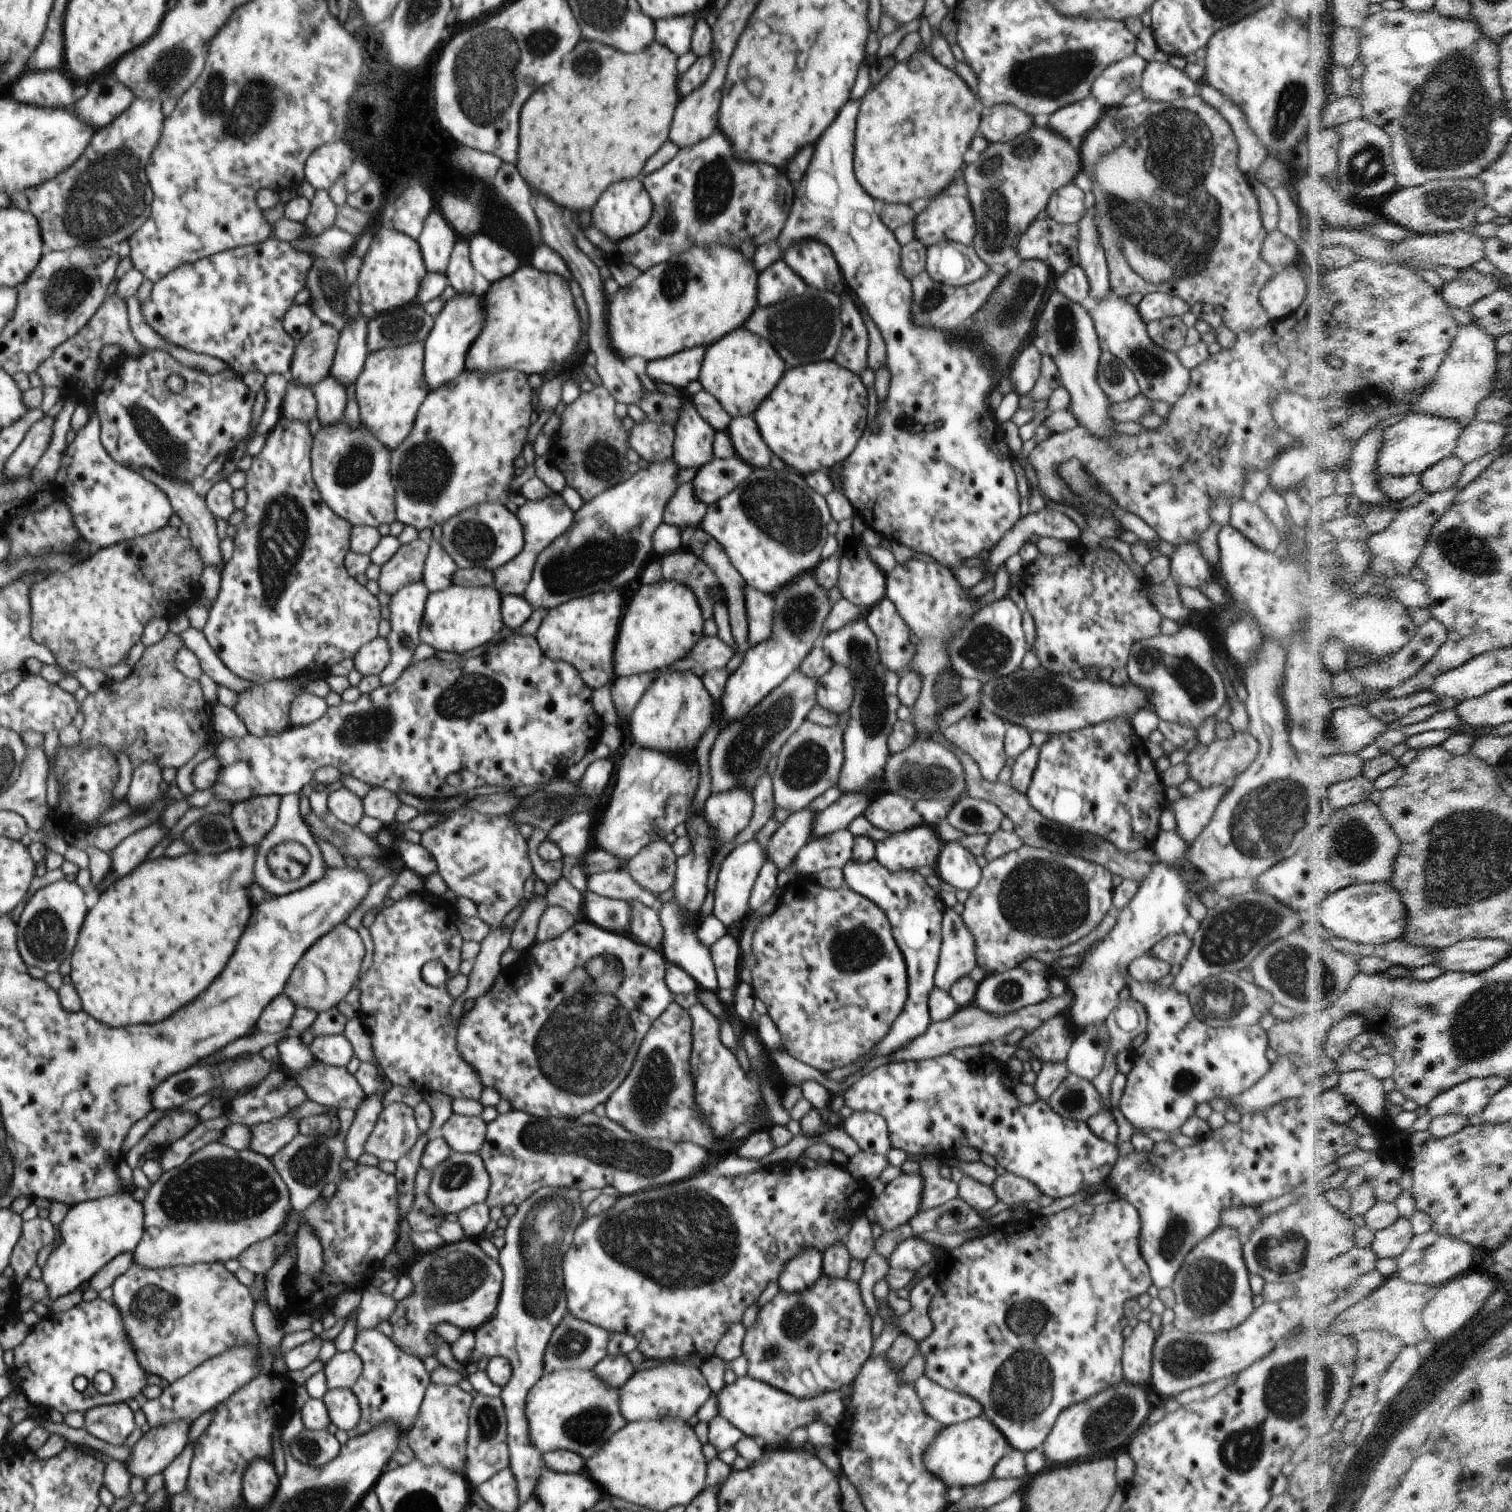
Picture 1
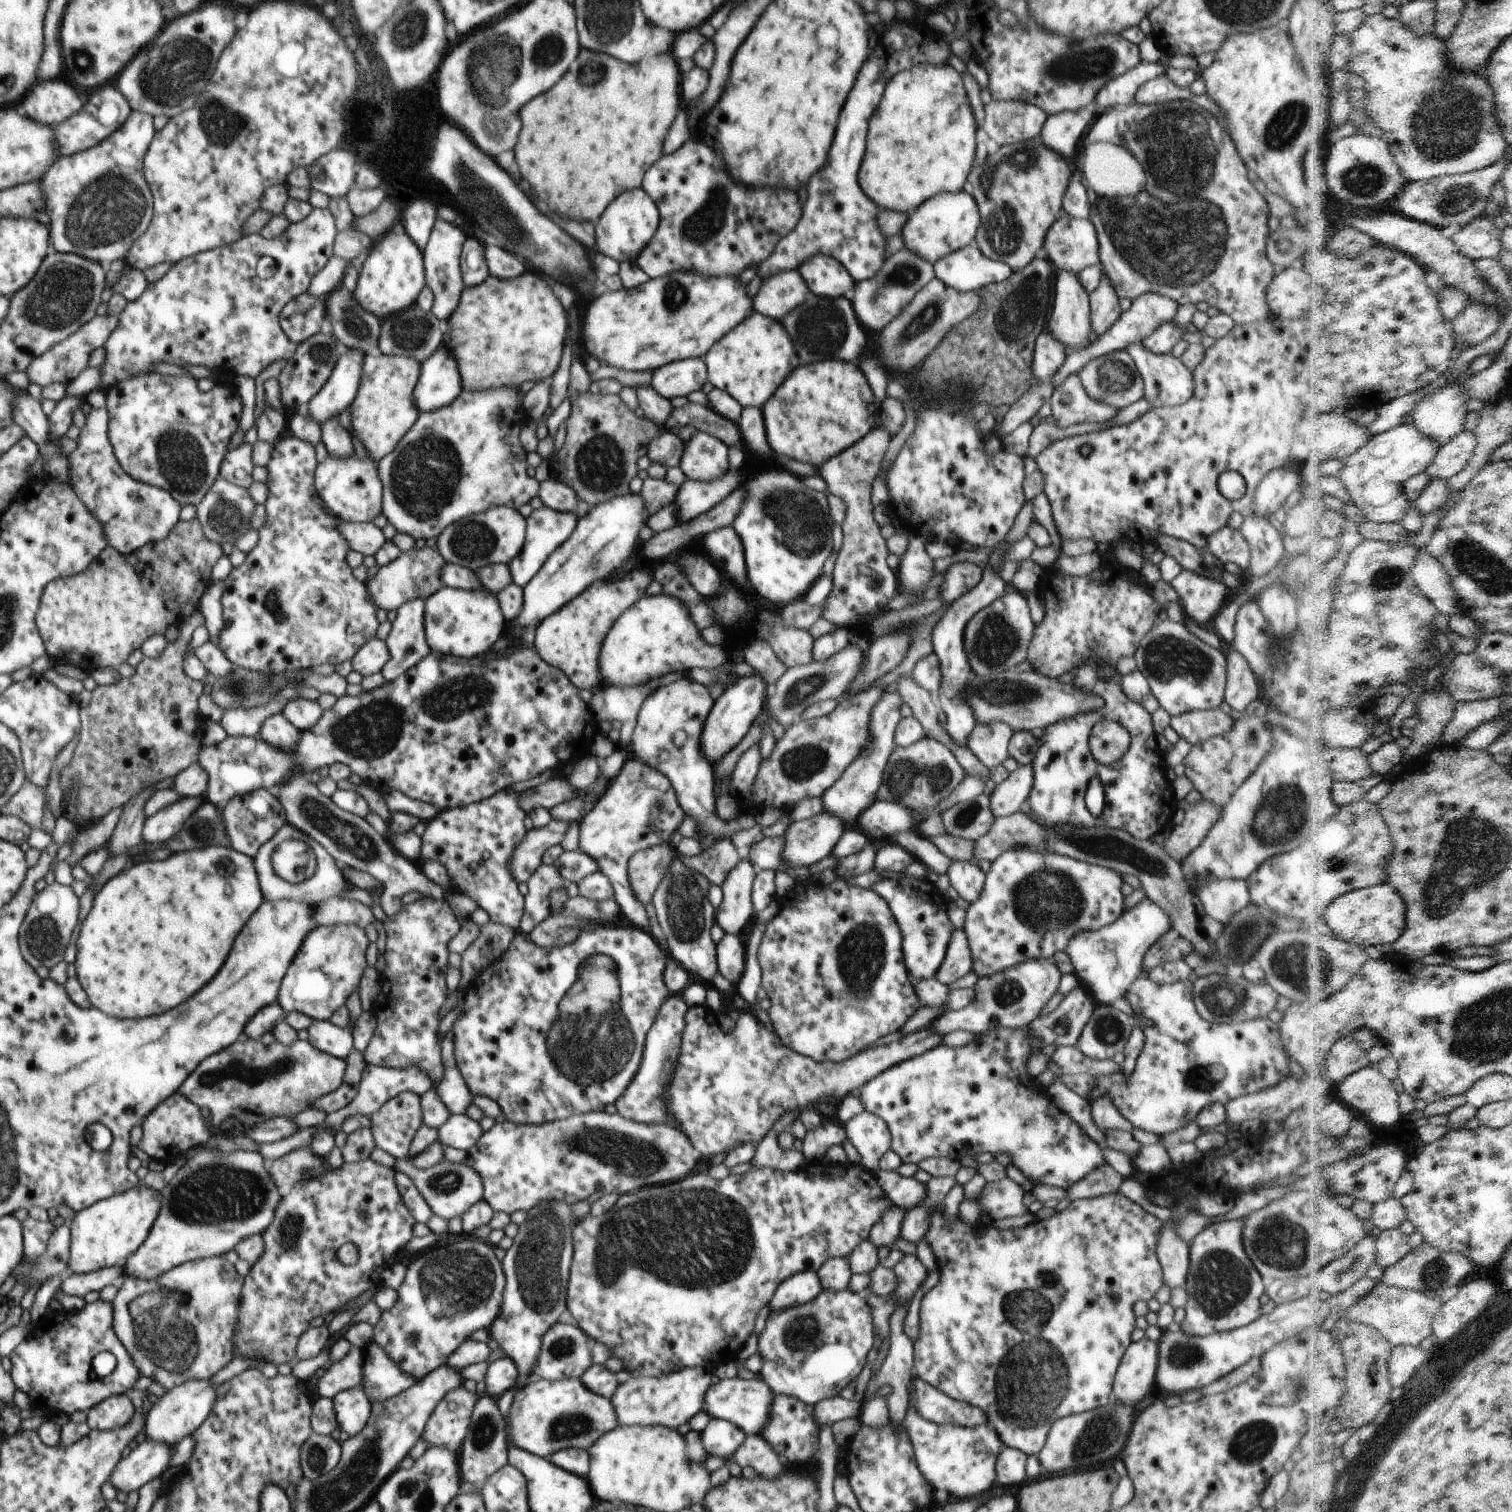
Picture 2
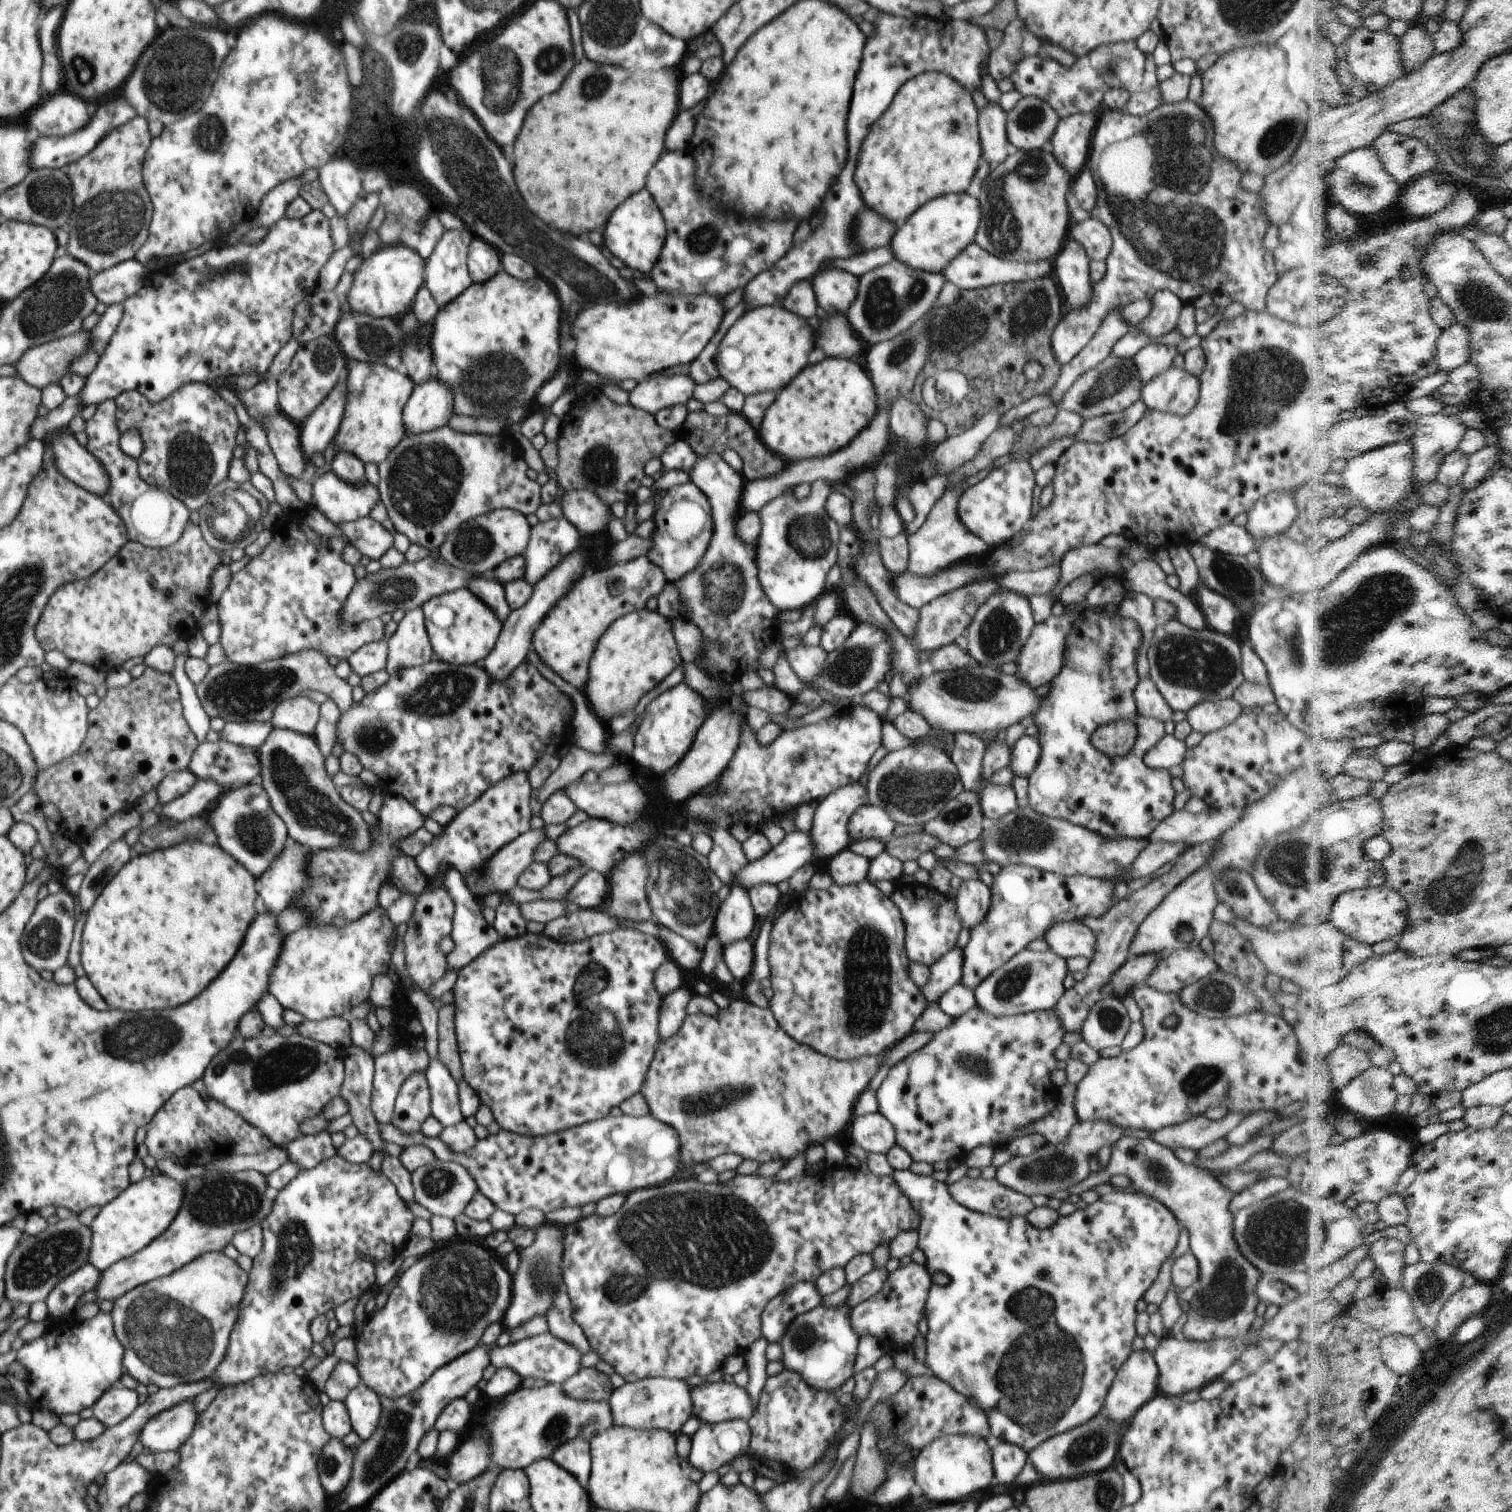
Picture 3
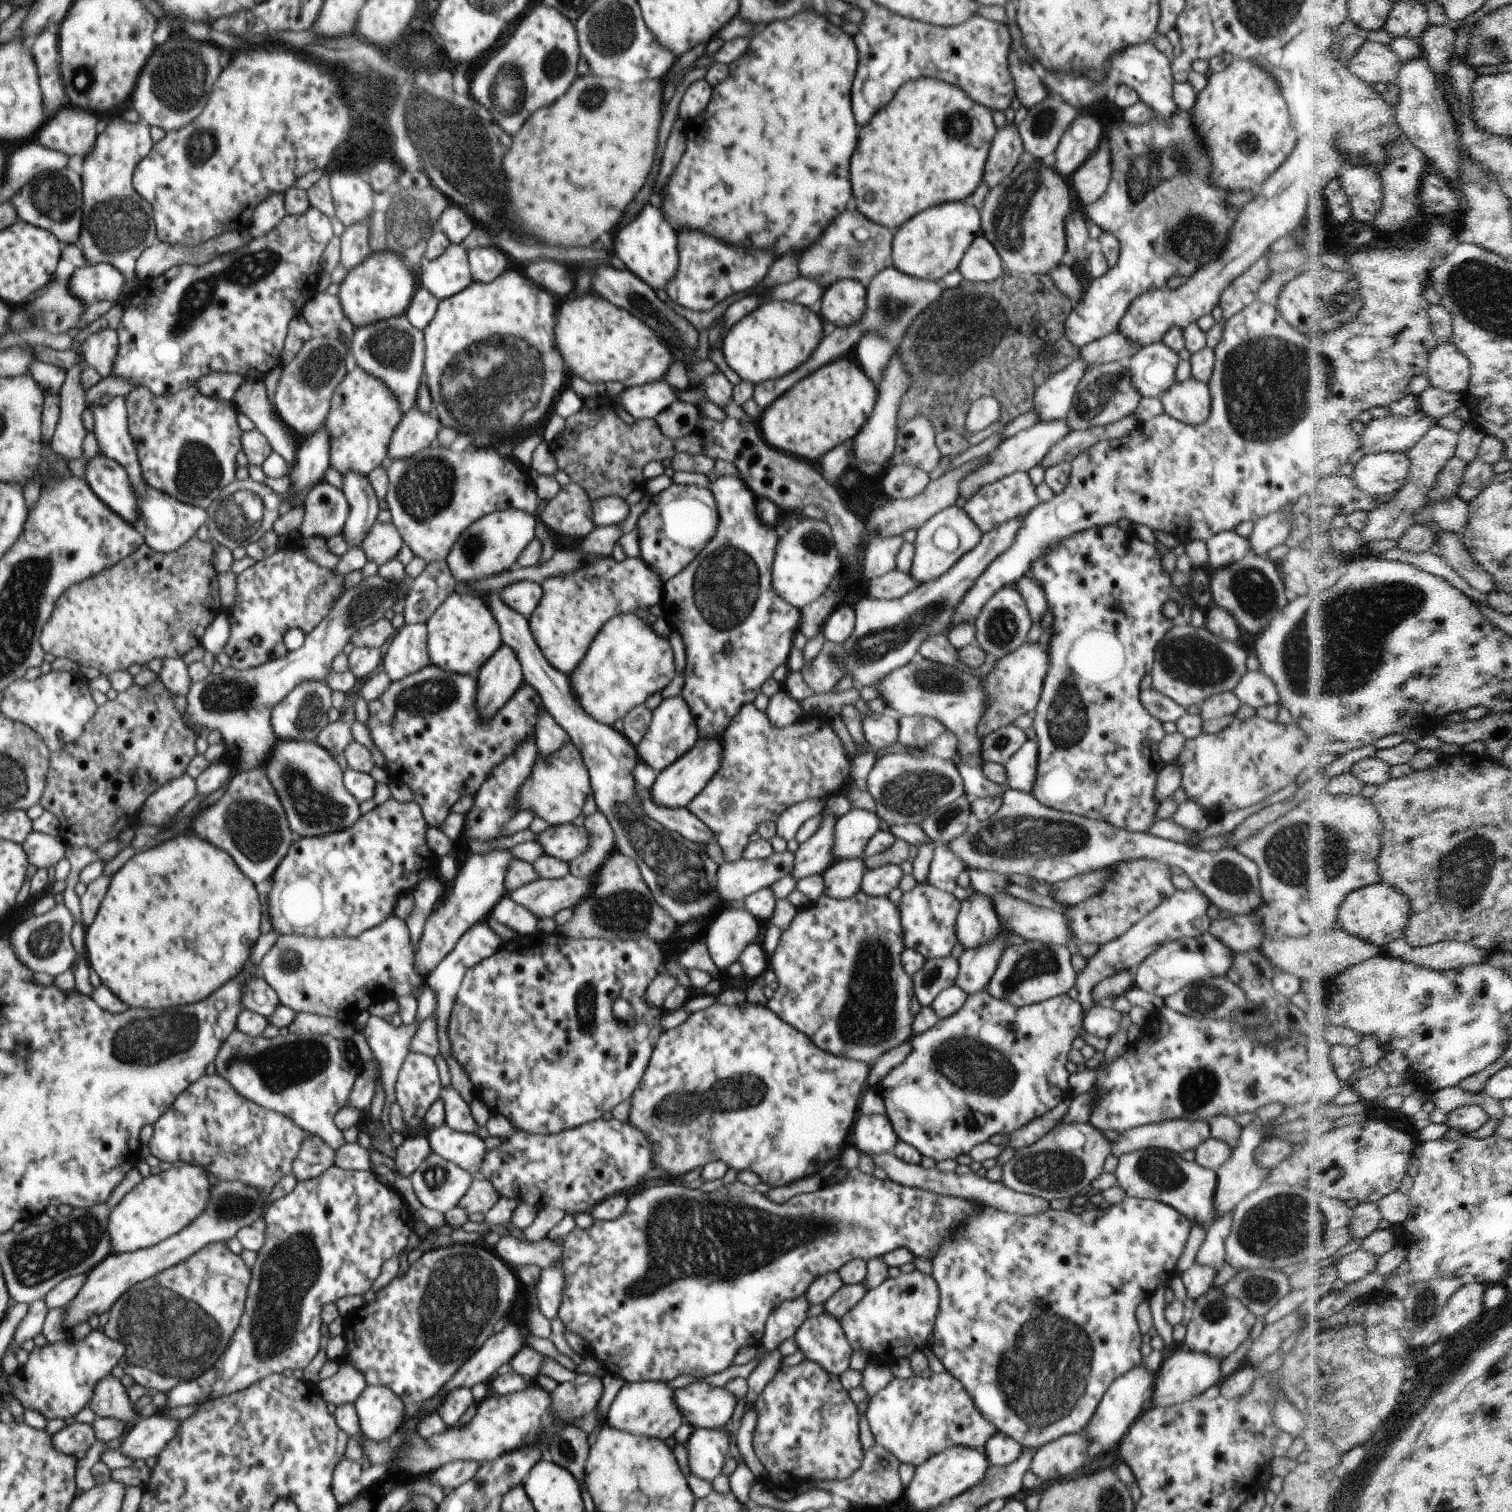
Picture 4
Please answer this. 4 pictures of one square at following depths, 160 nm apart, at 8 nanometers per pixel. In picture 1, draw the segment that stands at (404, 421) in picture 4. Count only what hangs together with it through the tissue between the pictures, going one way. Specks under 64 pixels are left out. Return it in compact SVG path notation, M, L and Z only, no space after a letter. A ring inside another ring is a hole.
M460 295L445 302L445 307L435 316L430 334L424 341L424 382L428 392L452 382L466 368L465 356L474 339L480 334L485 319L483 296Z

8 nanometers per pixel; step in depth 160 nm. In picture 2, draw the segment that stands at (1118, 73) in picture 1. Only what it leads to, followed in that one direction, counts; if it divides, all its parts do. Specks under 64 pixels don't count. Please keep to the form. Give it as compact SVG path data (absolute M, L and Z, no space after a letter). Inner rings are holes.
M1140 61L1133 69L1105 84L1095 96L1094 102L1100 111L1110 110L1118 105L1132 105L1137 88L1142 83L1161 77L1166 67L1159 63Z

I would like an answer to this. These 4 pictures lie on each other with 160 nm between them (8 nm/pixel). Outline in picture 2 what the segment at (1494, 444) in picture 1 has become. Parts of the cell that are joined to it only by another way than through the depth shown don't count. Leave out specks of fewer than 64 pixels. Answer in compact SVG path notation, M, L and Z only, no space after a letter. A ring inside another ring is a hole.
M1464 431L1448 446L1442 447L1433 465L1427 473L1433 478L1450 480L1456 477L1471 464L1479 448L1479 438L1474 431Z

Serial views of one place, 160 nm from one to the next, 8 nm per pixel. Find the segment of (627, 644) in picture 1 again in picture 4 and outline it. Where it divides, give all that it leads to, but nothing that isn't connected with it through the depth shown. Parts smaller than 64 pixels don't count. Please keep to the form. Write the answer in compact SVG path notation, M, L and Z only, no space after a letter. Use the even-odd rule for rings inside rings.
M622 613L613 616L602 625L600 632L590 643L584 658L569 674L571 690L575 693L582 709L590 717L602 724L613 726L618 718L626 717L634 707L640 706L655 692L662 692L678 674L675 658L669 640L656 634L650 623L639 618L635 613Z

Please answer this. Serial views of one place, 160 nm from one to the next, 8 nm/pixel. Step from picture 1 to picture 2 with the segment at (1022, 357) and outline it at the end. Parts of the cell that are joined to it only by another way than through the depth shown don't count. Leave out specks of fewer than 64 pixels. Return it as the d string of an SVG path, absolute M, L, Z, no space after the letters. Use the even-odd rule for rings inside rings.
M1045 330L1035 342L1032 372L1040 381L1050 382L1054 373L1065 361L1067 352L1067 346L1056 337L1053 337L1050 331Z

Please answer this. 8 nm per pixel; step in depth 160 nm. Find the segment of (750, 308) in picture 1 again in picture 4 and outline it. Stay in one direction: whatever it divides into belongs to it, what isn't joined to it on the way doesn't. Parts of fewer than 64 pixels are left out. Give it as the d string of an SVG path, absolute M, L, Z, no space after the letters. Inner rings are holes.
M591 291L560 306L554 330L567 372L591 383L620 381L626 387L635 387L662 381L673 362L669 346L655 330Z

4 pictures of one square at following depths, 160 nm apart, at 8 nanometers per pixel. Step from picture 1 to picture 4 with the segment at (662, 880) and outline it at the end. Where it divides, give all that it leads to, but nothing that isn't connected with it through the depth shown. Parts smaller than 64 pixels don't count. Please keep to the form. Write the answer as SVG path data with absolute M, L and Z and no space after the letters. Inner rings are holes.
M614 850L607 855L604 864L596 872L596 875L593 876L592 890L590 890L588 896L584 897L573 908L572 918L567 923L557 925L556 931L565 937L573 939L606 939L609 941L623 939L627 941L628 939L636 940L648 937L659 944L664 944L674 936L677 928L678 924L674 922L671 914L662 904L655 903L655 896L648 888L646 882L644 882L636 861L618 850Z

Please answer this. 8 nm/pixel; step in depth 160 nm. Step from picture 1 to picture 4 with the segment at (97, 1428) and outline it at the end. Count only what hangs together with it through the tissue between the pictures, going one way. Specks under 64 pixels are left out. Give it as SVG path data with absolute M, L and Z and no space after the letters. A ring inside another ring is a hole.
M112 1373L102 1377L93 1390L90 1408L96 1417L117 1418L119 1421L132 1421L136 1412L130 1406L126 1387Z

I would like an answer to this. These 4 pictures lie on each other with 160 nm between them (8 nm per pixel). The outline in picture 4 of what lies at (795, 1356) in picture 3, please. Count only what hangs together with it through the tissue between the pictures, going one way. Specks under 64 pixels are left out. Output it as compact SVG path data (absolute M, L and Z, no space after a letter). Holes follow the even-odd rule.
M824 1312L807 1318L795 1332L795 1341L806 1359L817 1362L830 1374L840 1376L850 1368L853 1348L838 1319Z

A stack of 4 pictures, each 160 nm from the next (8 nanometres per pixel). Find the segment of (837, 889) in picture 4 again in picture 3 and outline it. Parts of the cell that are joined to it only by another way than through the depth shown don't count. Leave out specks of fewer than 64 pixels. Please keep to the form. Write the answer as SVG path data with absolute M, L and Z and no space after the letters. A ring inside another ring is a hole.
M849 848L839 852L828 862L827 873L834 883L850 886L867 880L870 859L852 852Z

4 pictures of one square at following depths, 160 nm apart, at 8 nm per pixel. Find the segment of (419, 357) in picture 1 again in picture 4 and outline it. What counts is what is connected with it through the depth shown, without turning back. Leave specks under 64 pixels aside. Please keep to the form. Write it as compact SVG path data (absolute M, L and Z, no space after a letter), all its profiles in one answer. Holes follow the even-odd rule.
M351 365L344 380L336 387L325 420L329 436L329 463L340 474L358 473L365 477L387 461L387 448L403 412L392 391L377 378Z

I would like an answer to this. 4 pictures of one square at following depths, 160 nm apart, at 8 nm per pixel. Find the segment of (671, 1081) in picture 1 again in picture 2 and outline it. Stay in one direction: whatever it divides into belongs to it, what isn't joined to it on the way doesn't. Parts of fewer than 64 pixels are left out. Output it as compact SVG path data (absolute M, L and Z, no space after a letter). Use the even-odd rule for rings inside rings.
M677 994L668 996L660 1007L656 1020L654 1024L651 1024L645 1038L640 1068L632 1082L627 1086L624 1094L617 1098L615 1102L617 1113L624 1118L632 1119L639 1123L664 1123L682 1130L673 1118L669 1116L663 1094L669 1085L669 1080L681 1049L681 1038L685 1029L685 1014L688 1007L681 995Z

